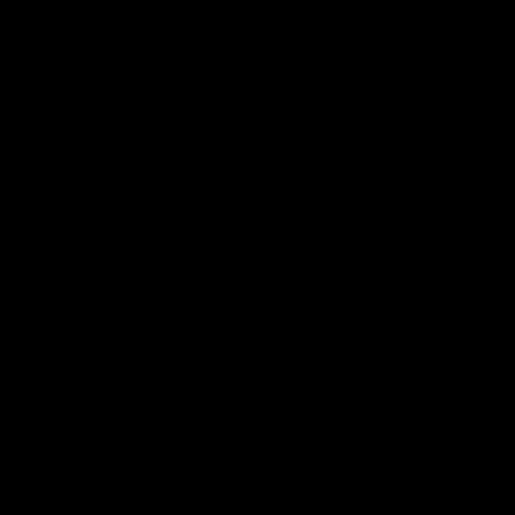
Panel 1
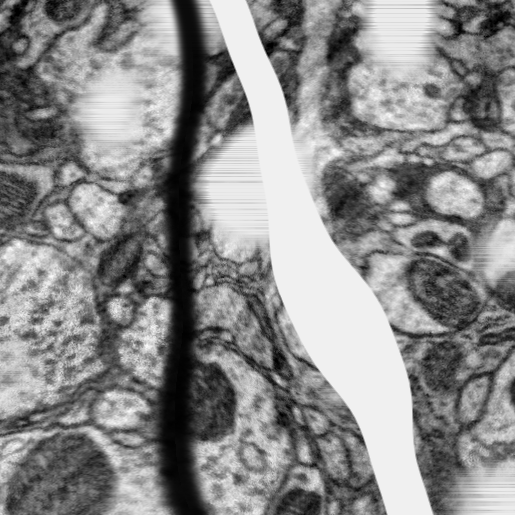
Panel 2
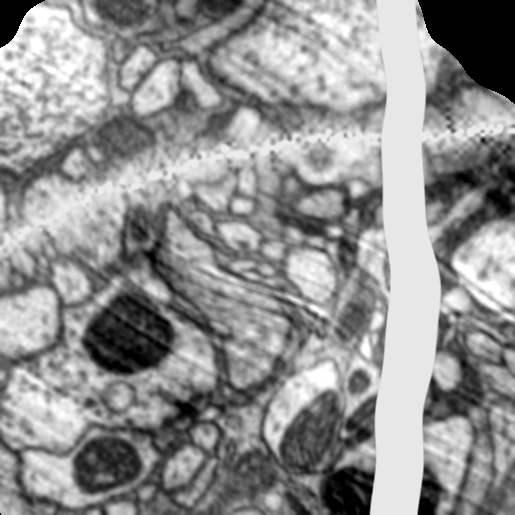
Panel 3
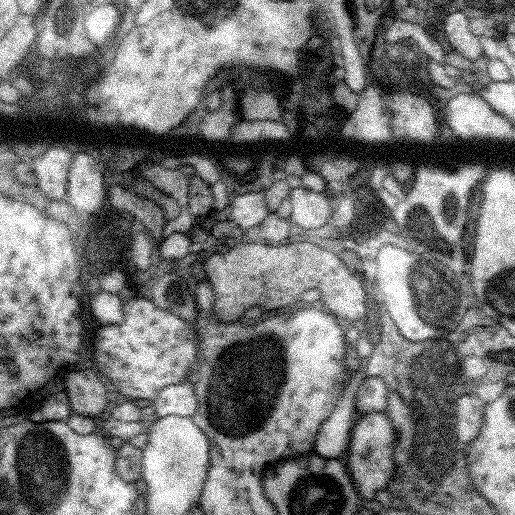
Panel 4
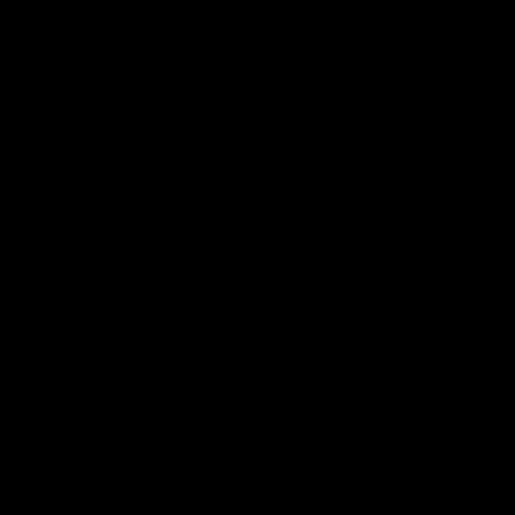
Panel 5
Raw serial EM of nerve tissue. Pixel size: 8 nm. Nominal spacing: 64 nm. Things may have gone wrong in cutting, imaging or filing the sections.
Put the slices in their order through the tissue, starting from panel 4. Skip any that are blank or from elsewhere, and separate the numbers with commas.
4, 3, 2

